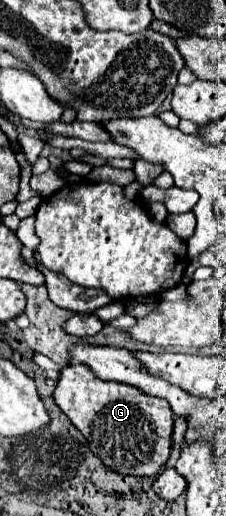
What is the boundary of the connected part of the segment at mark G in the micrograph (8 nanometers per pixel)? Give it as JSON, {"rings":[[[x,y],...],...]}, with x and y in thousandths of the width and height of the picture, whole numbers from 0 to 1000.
{"rings":[[[310,703],[274,711],[265,738],[239,754],[239,773],[257,789],[301,804],[301,812],[389,851],[398,874],[434,882],[469,905],[540,921],[690,921],[708,905],[743,893],[752,866],[761,866],[761,820],[770,820],[770,804],[761,804],[761,793],[743,789],[743,777],[708,769],[637,766],[611,750],[584,750],[558,742],[451,738],[407,723],[398,711],[354,703]]]}

